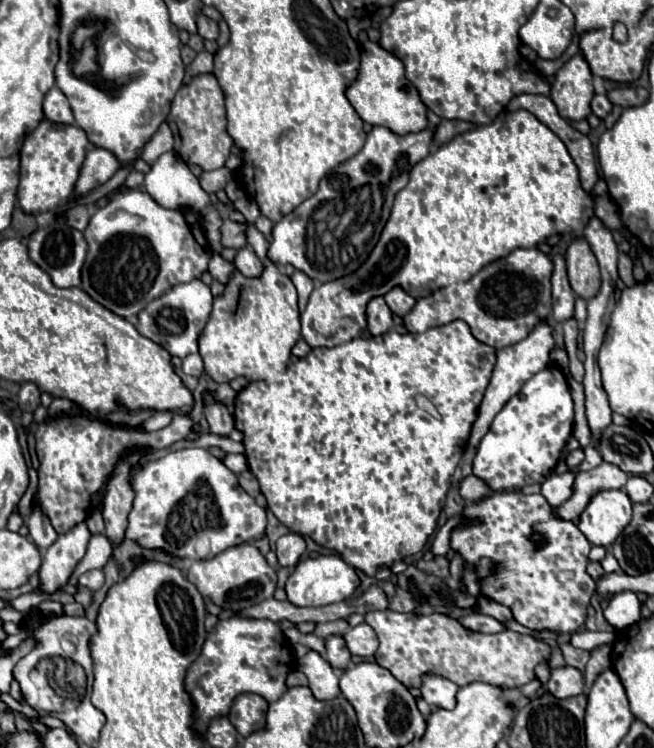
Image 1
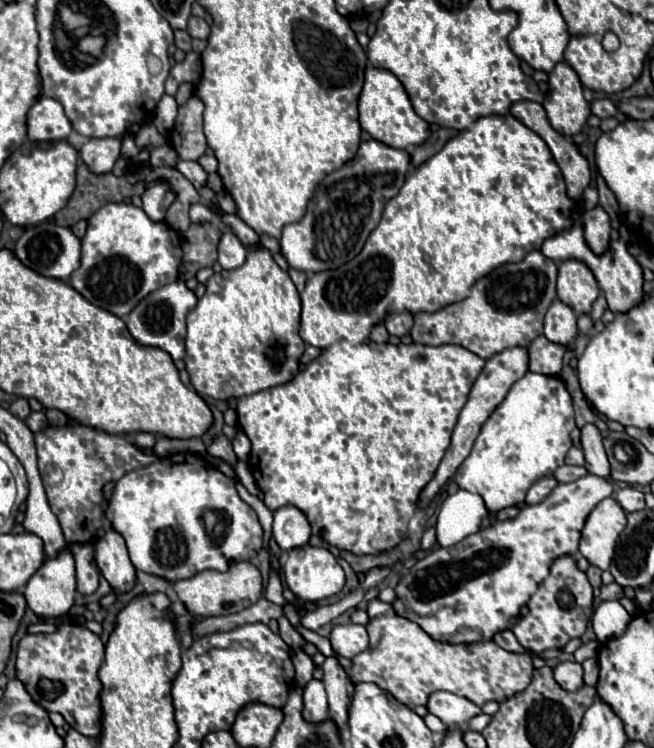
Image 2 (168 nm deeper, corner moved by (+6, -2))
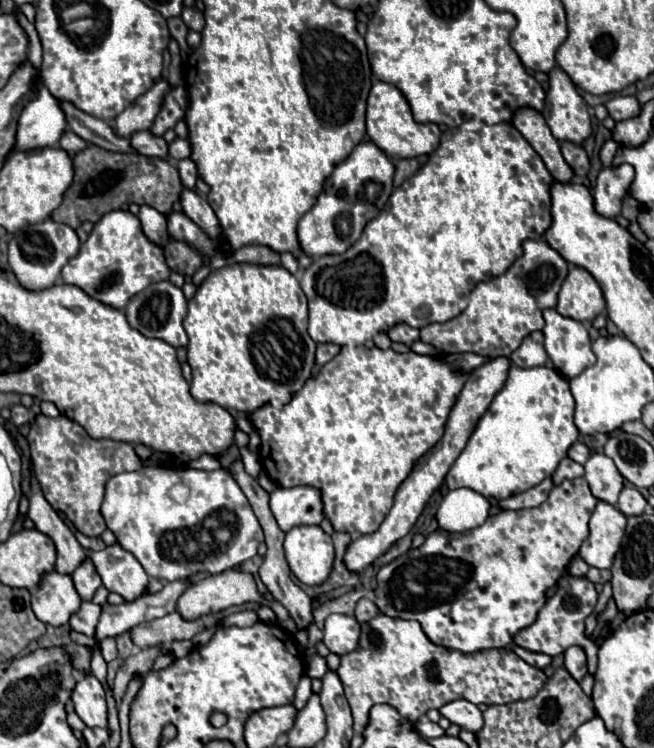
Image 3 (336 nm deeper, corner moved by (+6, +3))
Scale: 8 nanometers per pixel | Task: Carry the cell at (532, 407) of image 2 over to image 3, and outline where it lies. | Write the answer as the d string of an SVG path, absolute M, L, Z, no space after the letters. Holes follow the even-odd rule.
M535 366L535 368L509 368L509 378L505 386L493 398L489 410L481 416L475 432L471 434L465 450L459 454L455 464L447 474L447 486L453 488L473 488L481 492L489 500L505 500L519 492L525 492L537 486L543 478L553 476L557 464L567 456L569 446L579 438L579 430L573 422L575 400L569 390L569 380L561 376L551 366Z

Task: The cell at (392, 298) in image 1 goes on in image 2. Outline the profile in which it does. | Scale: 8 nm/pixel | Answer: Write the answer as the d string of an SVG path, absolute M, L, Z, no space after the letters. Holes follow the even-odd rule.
M407 311L405 313L399 313L399 315L387 315L385 317L385 327L395 337L409 335L409 329L413 327L413 317Z

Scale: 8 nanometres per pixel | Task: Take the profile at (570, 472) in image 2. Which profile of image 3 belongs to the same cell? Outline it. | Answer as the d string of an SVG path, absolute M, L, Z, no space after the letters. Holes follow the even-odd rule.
M563 458L553 474L553 482L561 484L561 480L565 480L565 478L577 478L577 476L583 476L583 466L569 458Z

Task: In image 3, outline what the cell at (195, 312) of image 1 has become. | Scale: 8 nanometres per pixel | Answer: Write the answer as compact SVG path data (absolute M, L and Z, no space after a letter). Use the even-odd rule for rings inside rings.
M165 280L165 282L151 284L149 288L145 288L145 292L139 292L137 296L133 296L133 300L125 308L125 314L129 324L143 336L159 338L171 344L173 348L187 346L187 334L183 330L183 318L187 314L187 298L183 290L177 288L173 282Z

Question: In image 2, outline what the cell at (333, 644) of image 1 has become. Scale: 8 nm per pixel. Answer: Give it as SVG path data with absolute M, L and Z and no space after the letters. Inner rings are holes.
M325 659L323 663L323 683L329 699L329 717L337 721L337 729L343 731L349 717L349 687L347 687L347 673L337 663L337 659Z

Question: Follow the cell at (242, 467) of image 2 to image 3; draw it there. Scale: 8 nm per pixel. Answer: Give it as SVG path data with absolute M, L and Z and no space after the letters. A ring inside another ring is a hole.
M277 488L271 492L269 506L283 532L295 526L315 526L323 520L323 504L315 488Z

